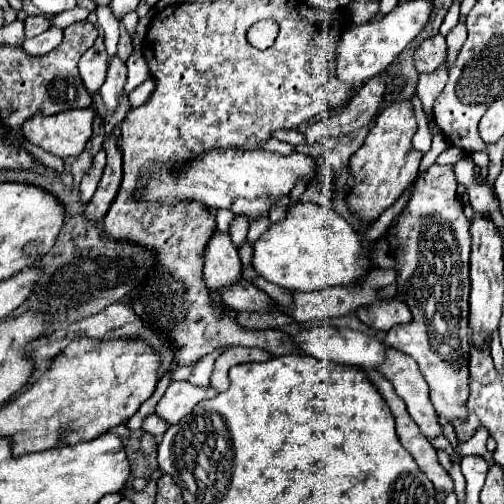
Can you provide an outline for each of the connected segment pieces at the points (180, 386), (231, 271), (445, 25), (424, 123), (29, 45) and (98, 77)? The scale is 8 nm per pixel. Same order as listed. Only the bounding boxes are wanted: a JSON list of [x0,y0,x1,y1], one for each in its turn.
[[157,381,217,425],[203,233,243,291],[440,2,460,37],[412,94,431,154],[23,29,63,55],[79,37,109,95]]

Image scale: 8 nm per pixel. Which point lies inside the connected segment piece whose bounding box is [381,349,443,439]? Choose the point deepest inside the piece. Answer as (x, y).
(403, 372)

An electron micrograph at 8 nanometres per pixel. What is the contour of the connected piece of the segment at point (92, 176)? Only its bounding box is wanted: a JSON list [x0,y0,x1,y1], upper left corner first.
[80,148,106,205]

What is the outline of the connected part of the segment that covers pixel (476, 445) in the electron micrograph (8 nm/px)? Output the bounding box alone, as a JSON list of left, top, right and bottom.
[457,427,493,464]

